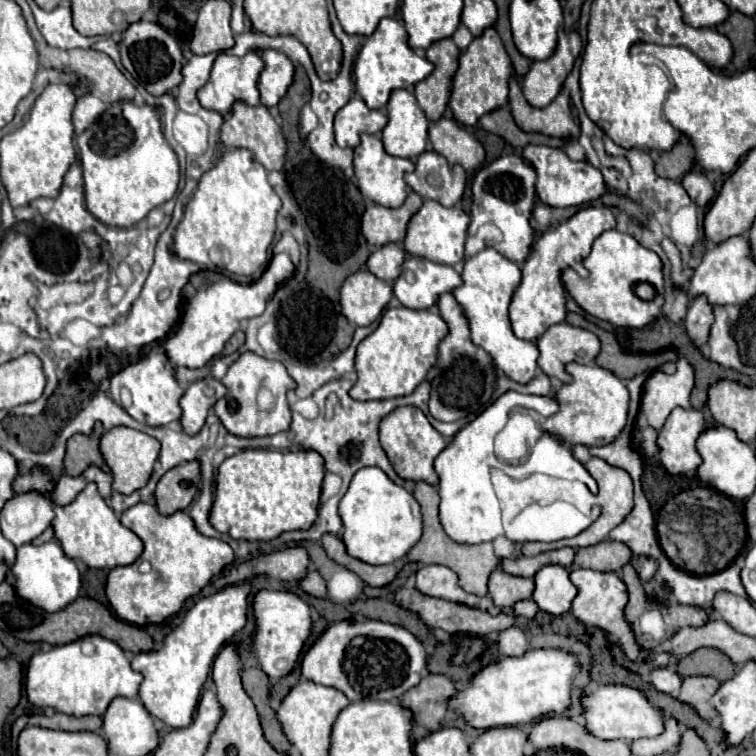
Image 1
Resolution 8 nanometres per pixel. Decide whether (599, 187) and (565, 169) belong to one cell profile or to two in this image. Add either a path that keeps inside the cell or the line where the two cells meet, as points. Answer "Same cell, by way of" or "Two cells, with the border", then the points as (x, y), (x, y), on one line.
Same cell, by way of (591, 195)

